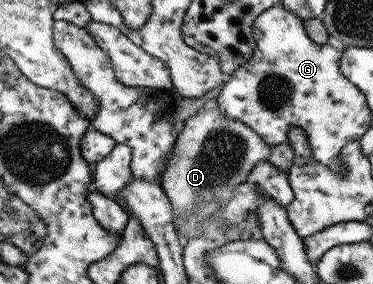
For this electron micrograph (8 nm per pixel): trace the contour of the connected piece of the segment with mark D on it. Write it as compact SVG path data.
M219 106L201 108L196 116L184 122L160 183L171 202L176 228L184 223L184 219L194 215L198 207L201 211L213 201L225 203L234 199L237 188L245 183L256 165L270 159L270 145L263 137L245 122L228 116Z

